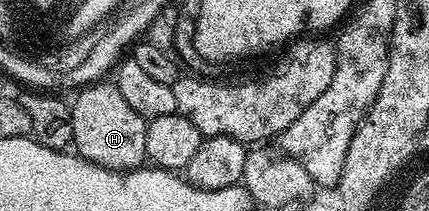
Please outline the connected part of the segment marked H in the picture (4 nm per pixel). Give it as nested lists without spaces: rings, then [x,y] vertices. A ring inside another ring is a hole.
[[[112,81],[94,82],[76,91],[77,99],[72,99],[73,141],[80,157],[94,162],[108,170],[136,170],[146,161],[145,128],[146,119],[139,116],[127,105],[127,100],[119,93]]]

